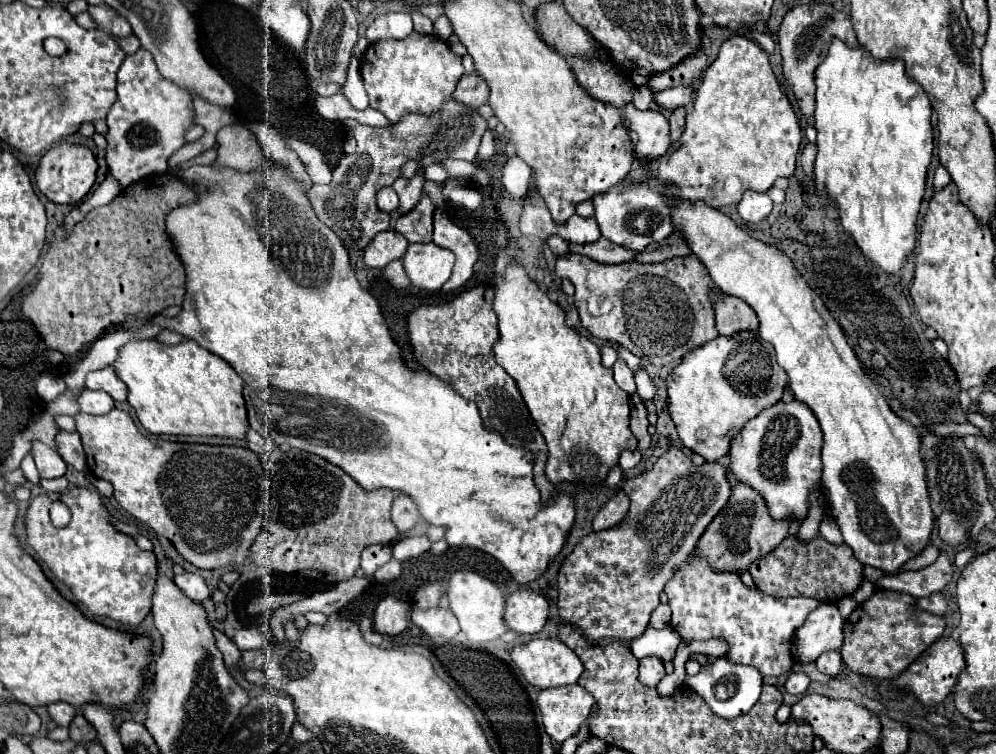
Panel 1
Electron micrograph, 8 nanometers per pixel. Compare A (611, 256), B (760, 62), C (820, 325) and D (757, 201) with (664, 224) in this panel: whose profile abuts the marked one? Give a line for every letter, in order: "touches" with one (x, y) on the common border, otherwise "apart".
A: touches (619, 245)
B: touches (647, 185)
C: touches (671, 220)
D: apart

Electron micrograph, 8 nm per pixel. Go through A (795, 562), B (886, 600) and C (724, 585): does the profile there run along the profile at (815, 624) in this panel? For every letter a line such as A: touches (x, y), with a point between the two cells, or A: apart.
A: touches (828, 603)
B: touches (842, 634)
C: touches (797, 629)

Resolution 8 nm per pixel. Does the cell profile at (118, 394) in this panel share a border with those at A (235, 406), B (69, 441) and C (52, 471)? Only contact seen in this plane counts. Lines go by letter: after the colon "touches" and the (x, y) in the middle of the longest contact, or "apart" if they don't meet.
A: touches (121, 380)
B: apart
C: apart

